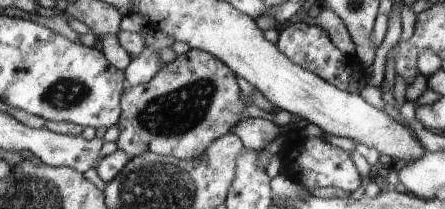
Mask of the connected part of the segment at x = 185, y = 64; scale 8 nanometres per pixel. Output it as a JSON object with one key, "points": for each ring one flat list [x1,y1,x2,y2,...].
{"points":[[191,48,177,56,172,62,165,63,154,79,147,84,127,87,121,99,121,116,117,125,119,136,116,139,118,150,129,157,146,152,161,156,174,156,179,160,196,159,203,156,219,137,228,135,230,129,242,119,244,101,240,99,240,87,236,83,234,71,226,67,215,55]]}

